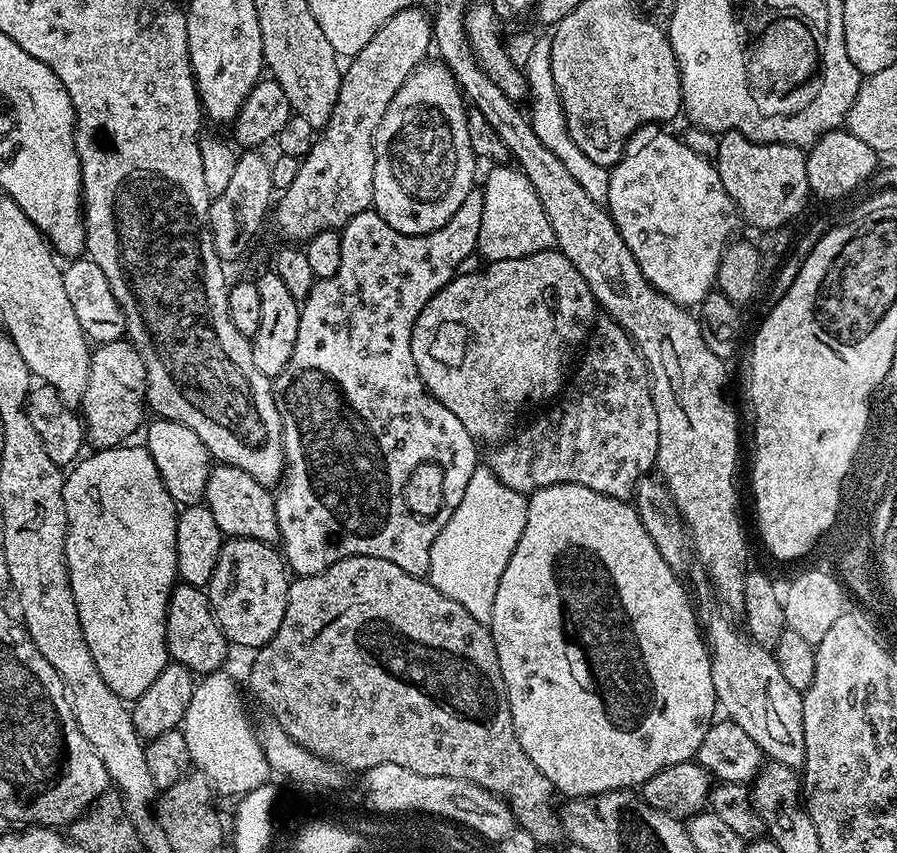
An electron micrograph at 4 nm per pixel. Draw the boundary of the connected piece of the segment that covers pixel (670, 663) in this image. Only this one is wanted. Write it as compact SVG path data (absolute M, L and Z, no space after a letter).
M577 484L537 488L527 497L527 501L526 530L506 570L502 570L490 621L498 662L502 666L502 678L508 691L514 730L526 758L538 766L541 774L552 783L553 789L559 795L561 792L564 798L632 790L643 786L664 768L689 763L695 757L698 746L702 746L702 738L706 738L712 728L718 705L712 677L712 657L708 655L701 625L700 628L696 625L696 612L692 609L692 600L680 581L681 577L666 562L666 558L662 558L658 546L654 546L654 538L646 534L646 526L642 526L642 518L631 503L615 500L606 494L598 494L598 490Z

